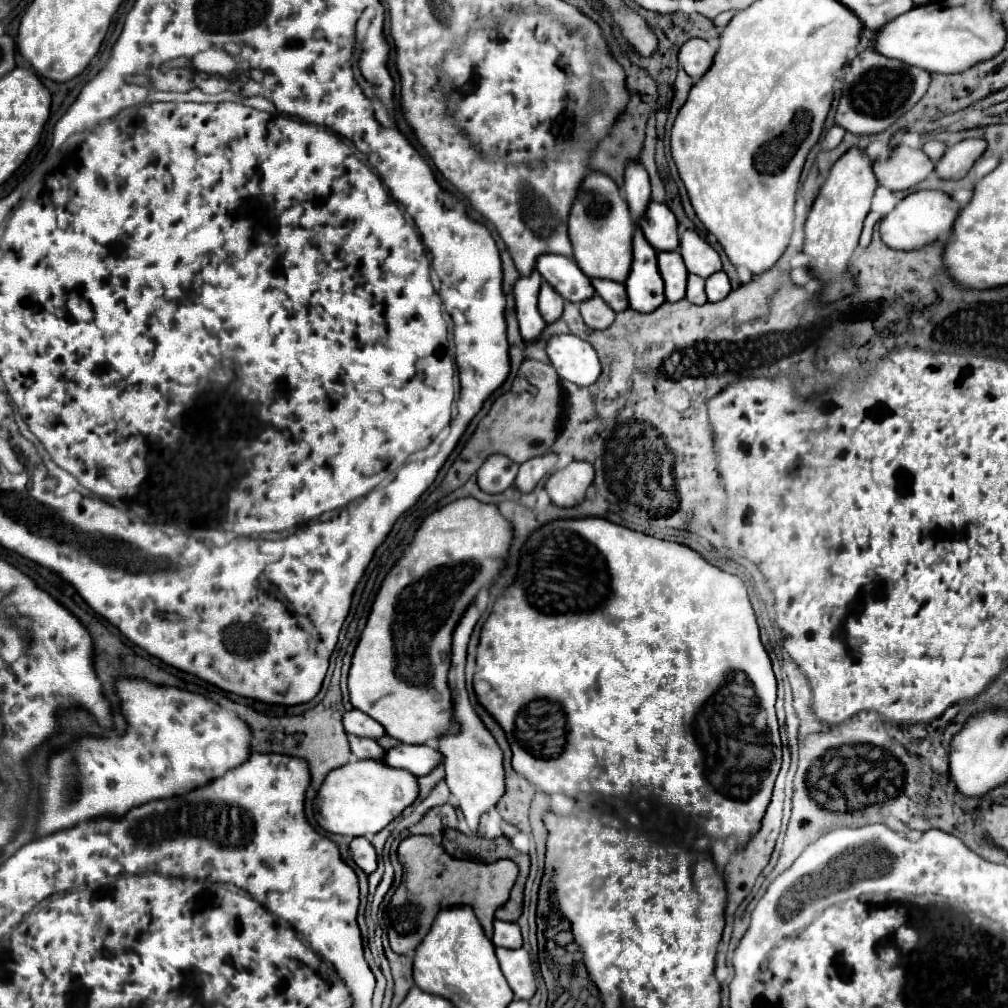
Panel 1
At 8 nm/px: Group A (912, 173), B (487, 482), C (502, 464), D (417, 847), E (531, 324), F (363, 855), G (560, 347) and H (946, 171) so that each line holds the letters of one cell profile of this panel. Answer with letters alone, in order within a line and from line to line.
A
B C
D
E
F
G
H

